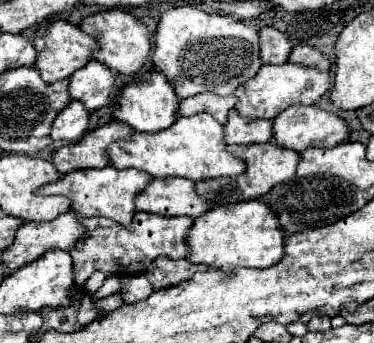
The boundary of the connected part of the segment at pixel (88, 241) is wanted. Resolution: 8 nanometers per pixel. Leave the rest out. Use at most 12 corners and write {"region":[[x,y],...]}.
{"region":[[136,211],[82,219],[70,249],[80,287],[94,271],[140,275],[182,259],[192,219]]}

